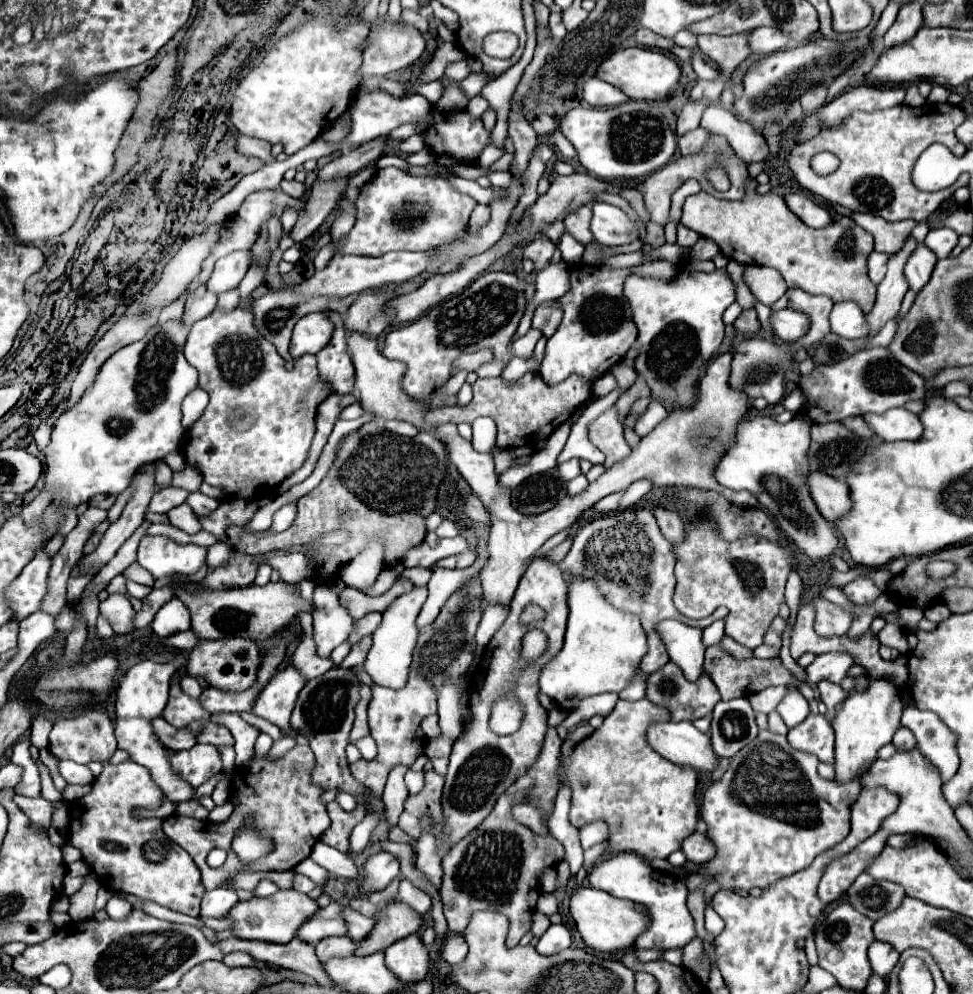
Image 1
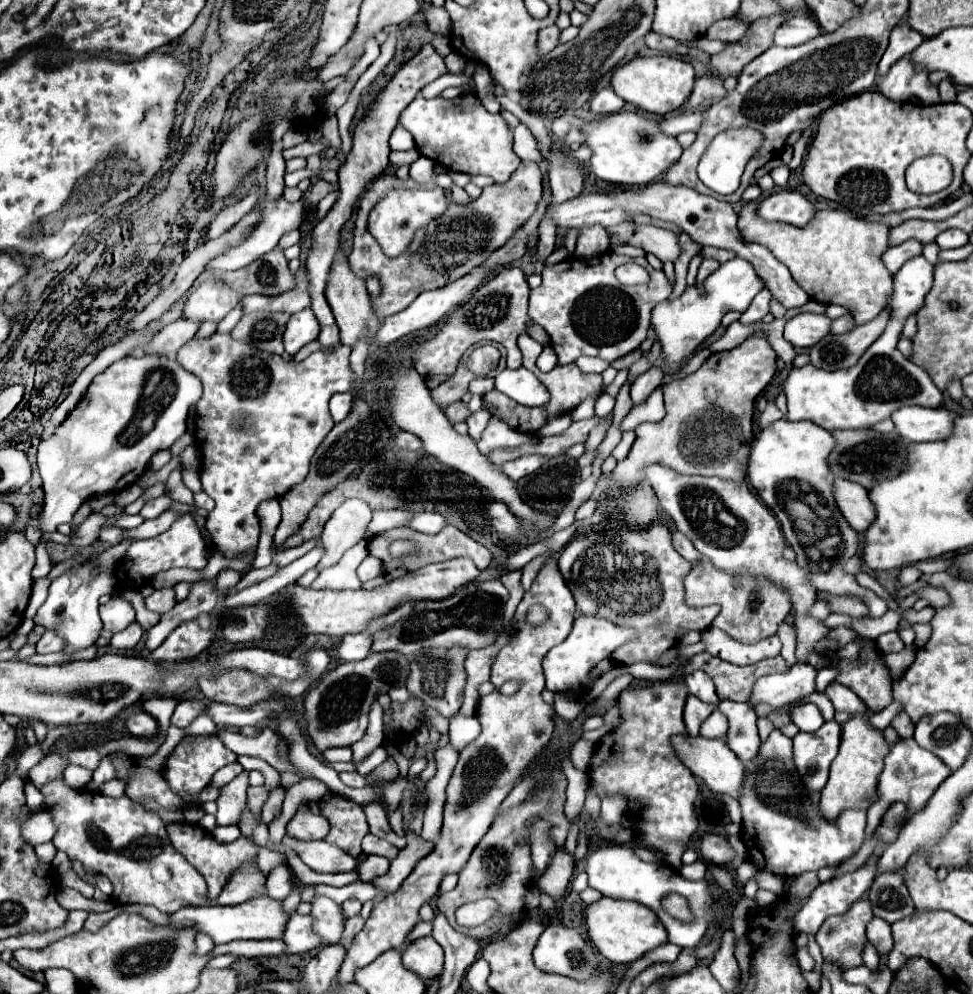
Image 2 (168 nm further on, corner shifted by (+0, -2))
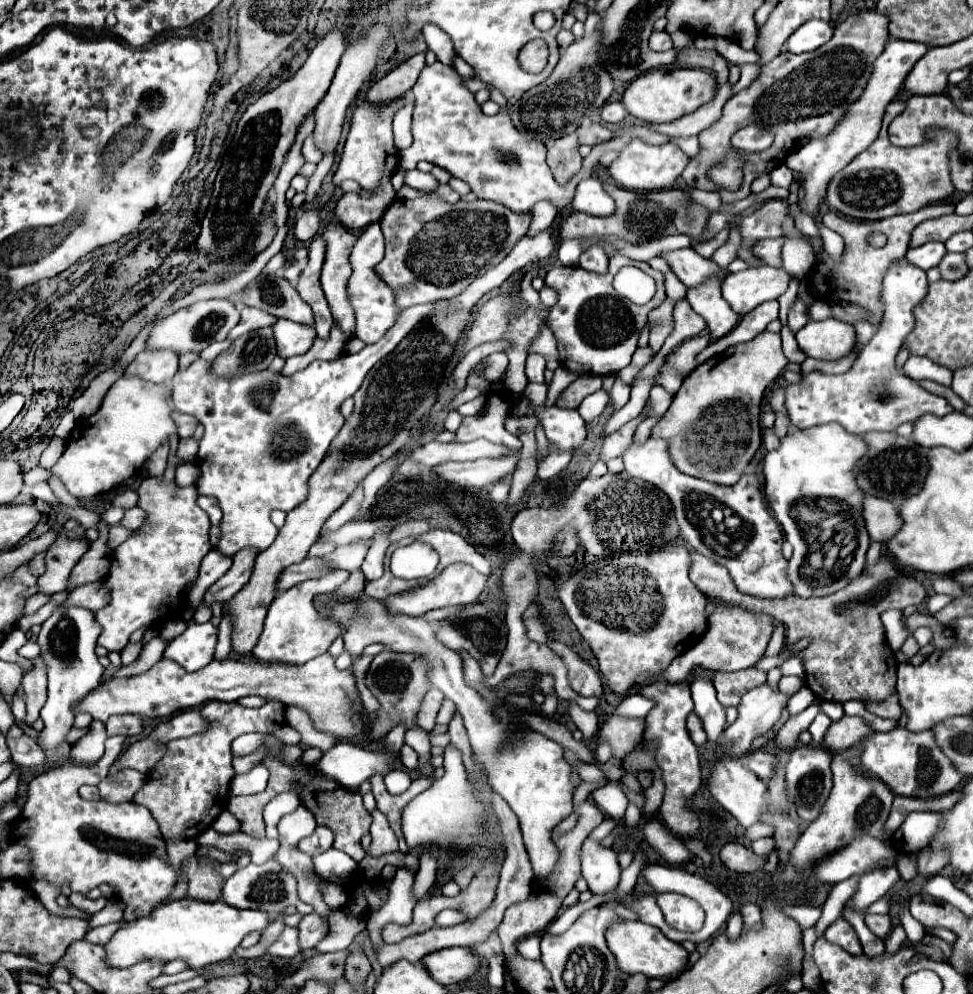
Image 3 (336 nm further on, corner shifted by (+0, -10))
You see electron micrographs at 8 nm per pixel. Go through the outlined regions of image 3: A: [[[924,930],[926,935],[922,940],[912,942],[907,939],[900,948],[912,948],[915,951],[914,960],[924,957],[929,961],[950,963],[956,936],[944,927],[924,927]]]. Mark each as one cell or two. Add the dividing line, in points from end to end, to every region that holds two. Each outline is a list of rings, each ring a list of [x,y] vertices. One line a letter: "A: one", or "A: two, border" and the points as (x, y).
A: two, border (926, 935), (933, 935), (953, 943)

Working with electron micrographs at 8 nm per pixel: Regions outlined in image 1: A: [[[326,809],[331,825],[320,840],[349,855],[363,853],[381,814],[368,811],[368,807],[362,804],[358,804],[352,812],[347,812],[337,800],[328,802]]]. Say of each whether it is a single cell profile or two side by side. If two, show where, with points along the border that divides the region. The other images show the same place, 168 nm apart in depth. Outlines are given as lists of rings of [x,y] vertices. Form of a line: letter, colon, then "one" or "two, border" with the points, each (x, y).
A: two, border (368, 811), (349, 835), (348, 852)

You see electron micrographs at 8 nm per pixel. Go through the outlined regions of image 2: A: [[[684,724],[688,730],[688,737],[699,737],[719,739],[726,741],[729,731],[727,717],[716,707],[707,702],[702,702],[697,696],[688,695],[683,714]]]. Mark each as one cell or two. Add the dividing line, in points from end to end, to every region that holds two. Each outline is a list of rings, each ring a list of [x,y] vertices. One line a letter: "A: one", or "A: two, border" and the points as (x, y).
A: two, border (716, 708), (700, 724), (700, 735)

